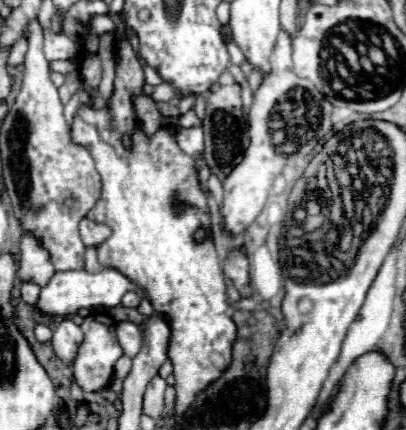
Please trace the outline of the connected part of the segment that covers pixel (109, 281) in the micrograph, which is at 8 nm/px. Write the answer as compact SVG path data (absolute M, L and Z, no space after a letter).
M102 268L100 272L86 272L86 270L68 270L68 272L56 272L50 280L50 284L46 288L42 288L40 292L40 298L36 302L36 308L40 308L42 314L48 314L48 316L72 316L76 314L80 308L92 308L92 306L104 306L104 308L112 308L112 306L118 306L122 296L126 292L134 290L142 302L140 302L140 312L150 316L152 314L152 304L148 300L148 296L130 280L126 278L120 270L114 270L114 268Z

